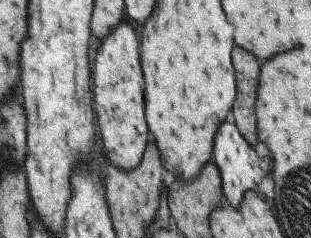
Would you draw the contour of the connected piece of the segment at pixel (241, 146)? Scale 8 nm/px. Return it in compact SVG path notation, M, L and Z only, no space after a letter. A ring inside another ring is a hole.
M221 124L215 140L213 140L211 162L217 167L219 178L221 181L222 194L224 200L227 198L227 203L236 211L240 207L241 199L245 191L255 190L255 186L263 180L263 176L269 172L269 162L259 158L253 147L250 147L244 138L239 136L237 128L233 124Z

